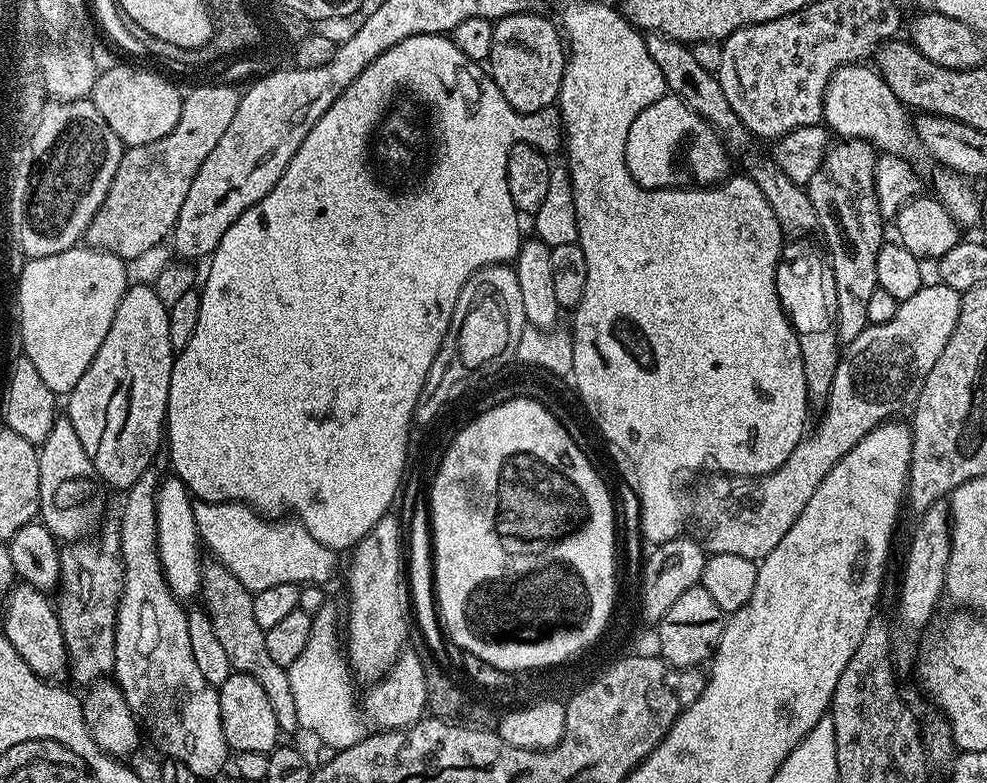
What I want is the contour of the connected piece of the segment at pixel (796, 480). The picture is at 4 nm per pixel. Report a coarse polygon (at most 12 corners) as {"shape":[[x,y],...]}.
{"shape":[[925,283],[842,352],[820,425],[696,496],[712,554],[765,560],[822,478],[915,405],[961,293]]}

